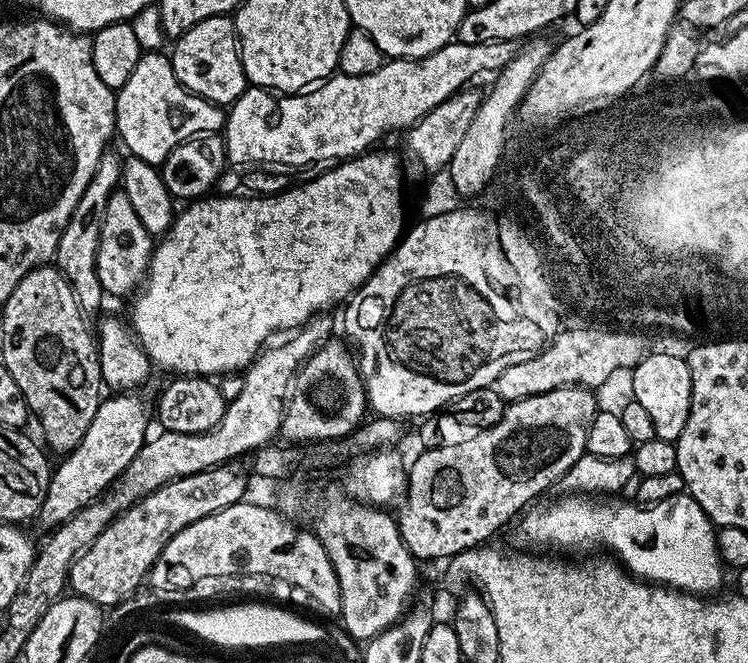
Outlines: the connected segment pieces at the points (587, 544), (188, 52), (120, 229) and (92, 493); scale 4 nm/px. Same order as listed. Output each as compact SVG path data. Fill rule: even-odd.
M568 494L563 498L553 504L537 503L519 517L516 540L521 549L536 554L545 550L556 554L592 554L604 543L619 563L642 580L693 594L712 594L708 592L723 582L726 568L716 549L717 529L692 496L671 496L647 506L635 502L623 504L620 498L589 498L584 494Z
M231 15L211 16L198 22L198 26L190 26L190 30L186 30L186 34L182 34L175 44L176 49L170 52L174 74L180 85L196 96L206 98L211 104L230 106L249 87L240 61L240 45Z
M123 190L110 194L110 202L106 202L106 214L102 218L100 237L98 238L98 282L102 282L102 290L109 297L131 297L143 285L148 275L148 264L152 261L154 237L142 226L134 206L130 206L130 198L126 198Z
M112 394L101 399L98 406L98 414L94 414L94 419L90 421L90 426L86 430L86 435L82 437L82 442L72 452L63 457L60 465L55 465L51 476L49 477L46 498L39 508L36 520L46 530L53 530L60 524L66 523L74 513L85 508L92 501L101 499L111 489L112 485L120 479L120 475L134 462L138 450L142 450L145 440L149 439L148 416L150 420L150 404L140 397L140 394Z

